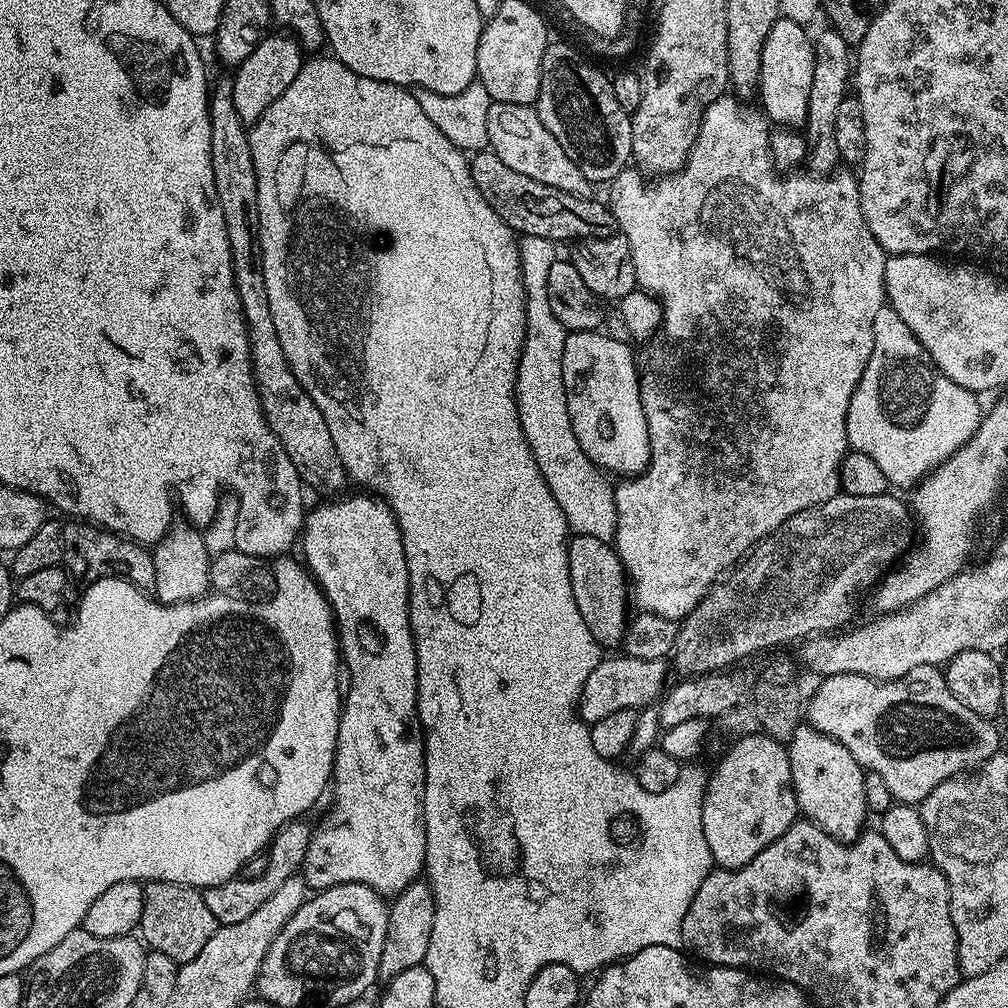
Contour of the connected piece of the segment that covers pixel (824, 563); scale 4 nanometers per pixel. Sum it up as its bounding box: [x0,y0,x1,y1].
[672,492,910,676]

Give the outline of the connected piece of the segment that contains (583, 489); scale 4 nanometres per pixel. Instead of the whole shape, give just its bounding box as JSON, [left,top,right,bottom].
[516,236,616,541]

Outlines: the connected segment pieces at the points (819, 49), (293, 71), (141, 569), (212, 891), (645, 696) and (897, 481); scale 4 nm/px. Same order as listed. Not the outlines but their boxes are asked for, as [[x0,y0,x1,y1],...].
[[802,27,854,174],[231,34,306,126],[63,522,154,589],[203,818,313,925],[578,654,670,726],[846,306,982,489]]

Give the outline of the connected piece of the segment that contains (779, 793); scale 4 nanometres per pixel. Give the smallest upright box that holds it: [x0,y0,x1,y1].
[702,735,798,868]

